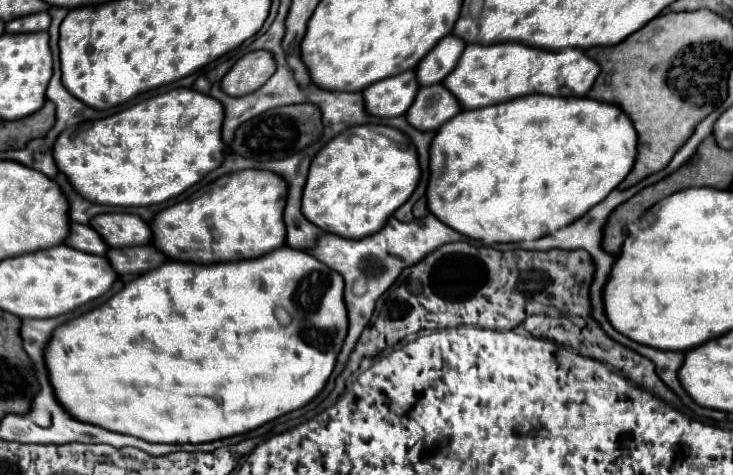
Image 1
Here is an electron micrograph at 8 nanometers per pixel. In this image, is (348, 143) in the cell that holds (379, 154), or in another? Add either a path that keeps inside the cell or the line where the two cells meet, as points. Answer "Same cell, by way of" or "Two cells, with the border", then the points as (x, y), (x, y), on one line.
Same cell, by way of (362, 153)

